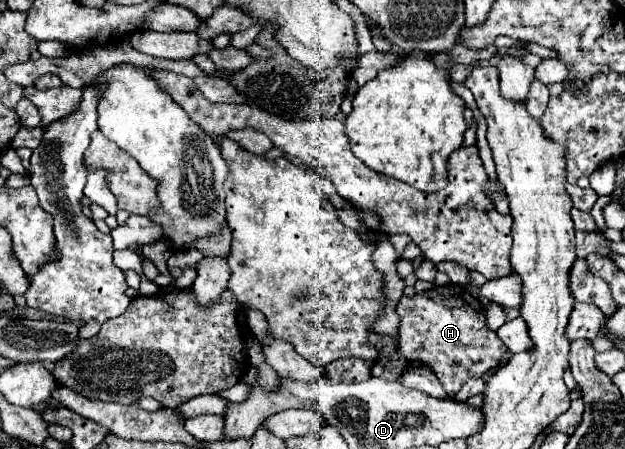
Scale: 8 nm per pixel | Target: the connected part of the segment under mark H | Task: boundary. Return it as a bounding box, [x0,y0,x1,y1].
[398,284,506,396]

